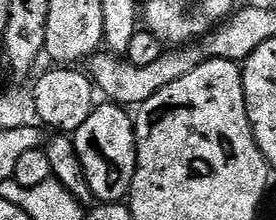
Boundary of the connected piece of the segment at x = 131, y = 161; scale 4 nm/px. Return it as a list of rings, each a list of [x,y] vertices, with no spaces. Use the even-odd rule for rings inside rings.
[[[111,101],[103,103],[103,107],[98,105],[93,108],[87,120],[73,132],[72,138],[93,198],[98,203],[121,203],[130,194],[138,164],[135,120],[125,106]]]

